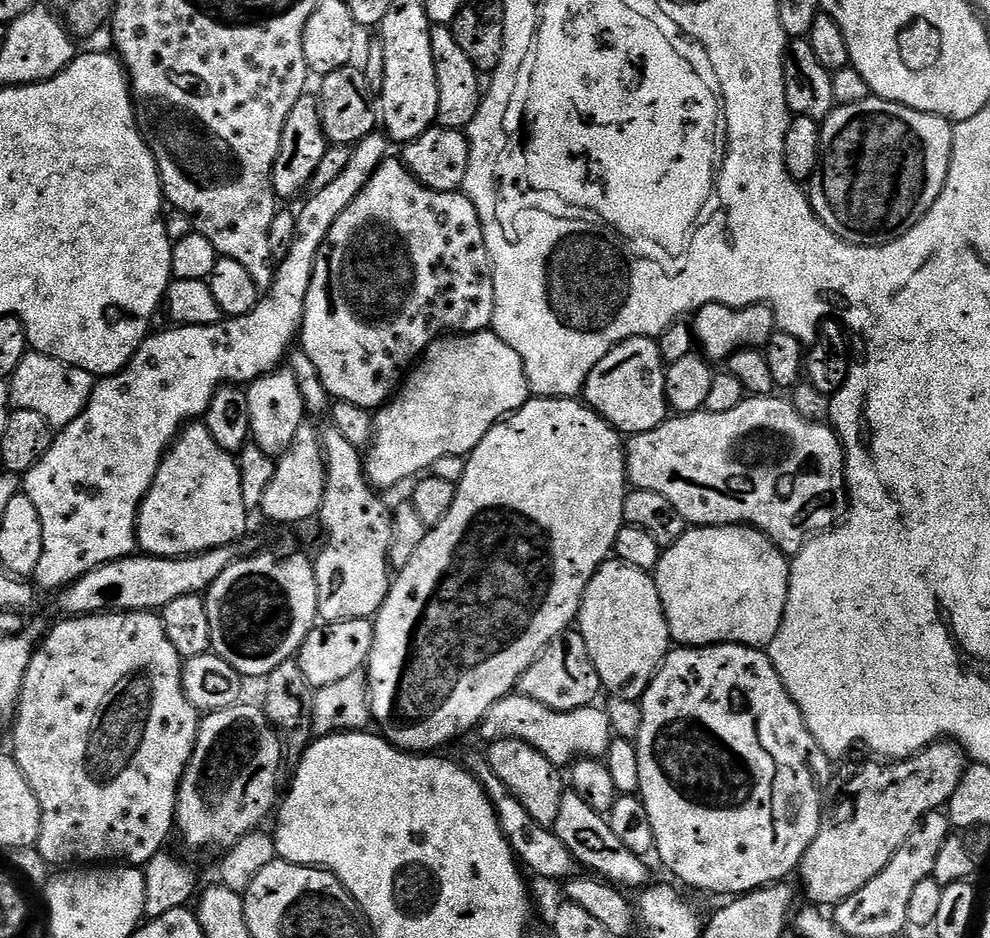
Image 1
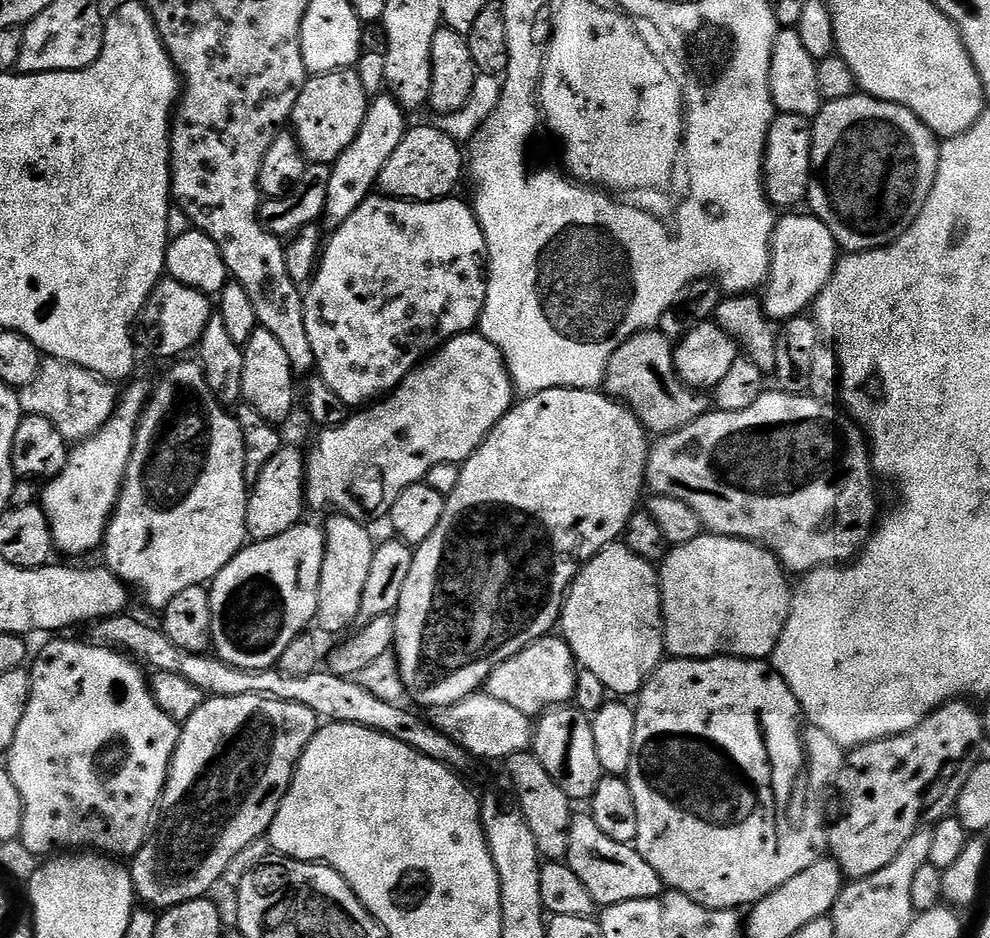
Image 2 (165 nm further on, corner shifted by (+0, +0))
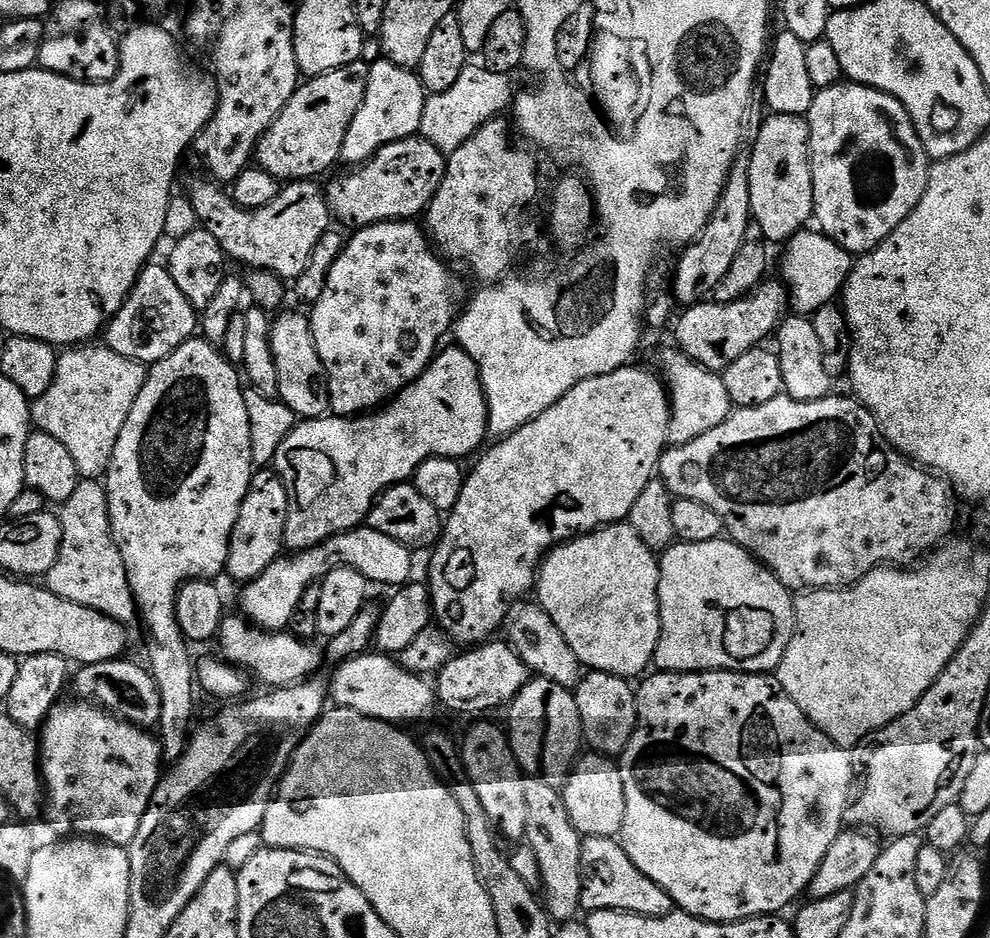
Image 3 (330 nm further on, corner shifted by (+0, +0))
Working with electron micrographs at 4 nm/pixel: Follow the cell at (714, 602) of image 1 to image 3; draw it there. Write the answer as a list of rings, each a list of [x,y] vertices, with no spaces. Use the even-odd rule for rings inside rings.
[[[728,538],[698,542],[697,544],[675,543],[667,552],[659,557],[660,585],[658,598],[660,599],[660,637],[654,657],[654,664],[662,672],[763,672],[775,673],[782,658],[786,654],[786,646],[790,646],[790,638],[794,634],[796,625],[796,602],[793,593],[776,575],[764,567],[755,556],[749,554],[741,544]]]

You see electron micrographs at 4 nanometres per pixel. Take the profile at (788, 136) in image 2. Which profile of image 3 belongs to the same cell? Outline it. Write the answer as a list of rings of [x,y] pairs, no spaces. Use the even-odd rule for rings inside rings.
[[[768,114],[764,117],[764,125],[758,134],[758,138],[750,148],[750,206],[752,207],[752,220],[758,226],[762,226],[762,234],[765,241],[781,240],[787,242],[805,227],[807,220],[813,219],[816,207],[814,206],[814,182],[812,181],[812,157],[808,150],[808,121],[803,116],[777,116]]]

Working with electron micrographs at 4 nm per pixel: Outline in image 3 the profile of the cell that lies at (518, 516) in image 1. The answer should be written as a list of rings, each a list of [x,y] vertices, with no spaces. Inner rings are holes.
[[[625,366],[610,374],[602,374],[598,378],[586,378],[578,382],[578,386],[574,386],[561,400],[554,402],[550,410],[538,414],[538,418],[534,418],[517,432],[497,439],[496,445],[477,462],[476,469],[465,475],[462,494],[458,494],[458,502],[452,507],[452,511],[447,513],[442,524],[440,538],[432,548],[432,561],[427,582],[428,590],[432,594],[432,614],[435,623],[446,633],[449,640],[457,645],[464,644],[460,646],[479,646],[491,641],[495,637],[492,635],[499,628],[501,631],[505,627],[514,605],[523,601],[527,597],[524,596],[527,592],[529,595],[533,591],[544,557],[557,544],[566,544],[570,540],[575,540],[577,536],[583,536],[586,532],[595,532],[598,528],[607,528],[609,524],[627,521],[630,510],[634,510],[634,502],[638,502],[642,490],[646,490],[648,483],[657,475],[660,458],[670,444],[668,427],[672,421],[670,393],[663,379],[655,371],[652,373],[644,368],[632,367]]]

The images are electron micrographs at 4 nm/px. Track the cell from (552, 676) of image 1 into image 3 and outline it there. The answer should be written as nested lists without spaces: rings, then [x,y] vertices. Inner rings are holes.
[[[485,642],[479,646],[469,647],[461,654],[453,655],[450,662],[446,662],[446,666],[435,677],[434,687],[436,690],[436,699],[441,705],[444,704],[452,712],[480,712],[476,714],[492,714],[495,708],[503,709],[505,706],[511,705],[514,697],[516,697],[523,688],[528,684],[530,673],[526,662],[522,662],[522,658],[512,649],[512,645],[507,642]]]

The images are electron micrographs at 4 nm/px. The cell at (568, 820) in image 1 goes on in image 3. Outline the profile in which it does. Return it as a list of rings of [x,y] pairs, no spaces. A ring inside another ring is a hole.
[[[583,837],[582,846],[582,898],[581,909],[585,913],[614,910],[615,912],[633,912],[639,916],[665,916],[674,911],[670,894],[658,886],[626,854],[623,843],[615,839]]]

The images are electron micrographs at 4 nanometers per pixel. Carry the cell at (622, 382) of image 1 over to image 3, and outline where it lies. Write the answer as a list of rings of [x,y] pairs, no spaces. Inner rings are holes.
[[[671,347],[661,354],[658,372],[670,393],[672,406],[668,439],[672,444],[685,444],[694,442],[694,438],[702,438],[702,434],[714,430],[714,426],[722,426],[722,422],[726,422],[726,418],[732,415],[734,405],[721,373],[703,368],[685,352],[681,352],[679,347]]]

